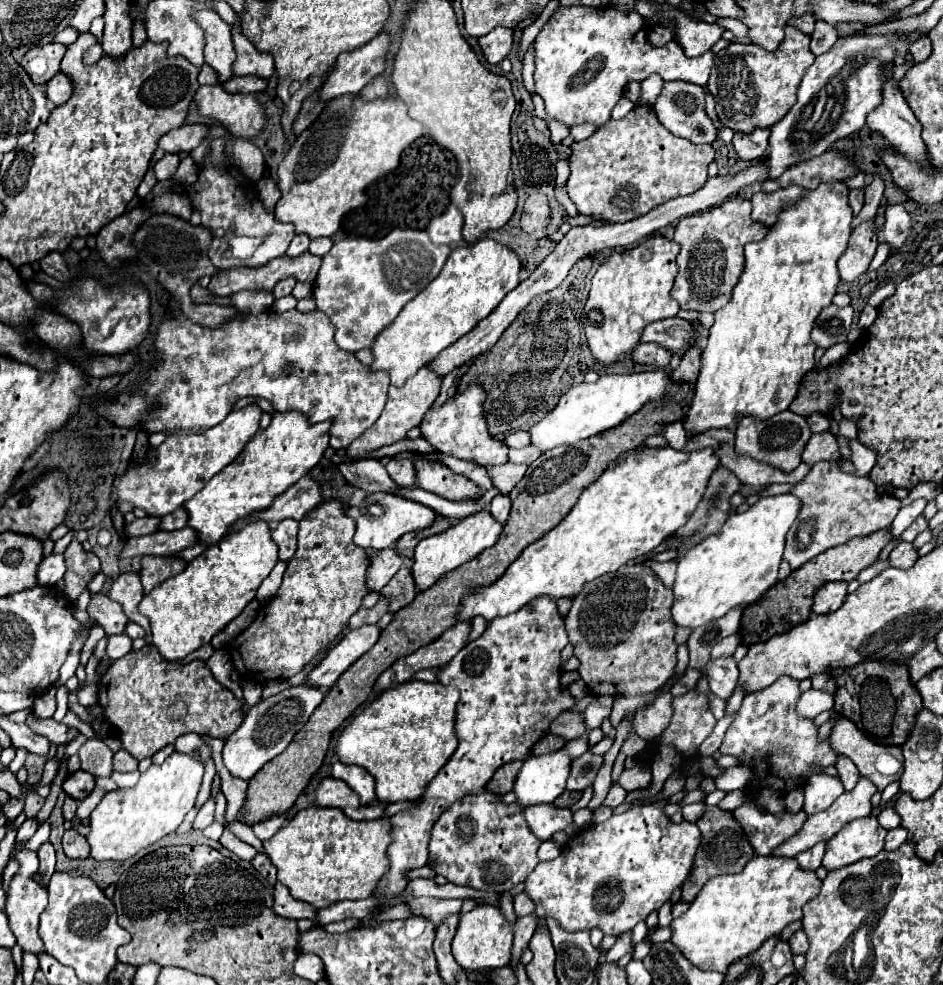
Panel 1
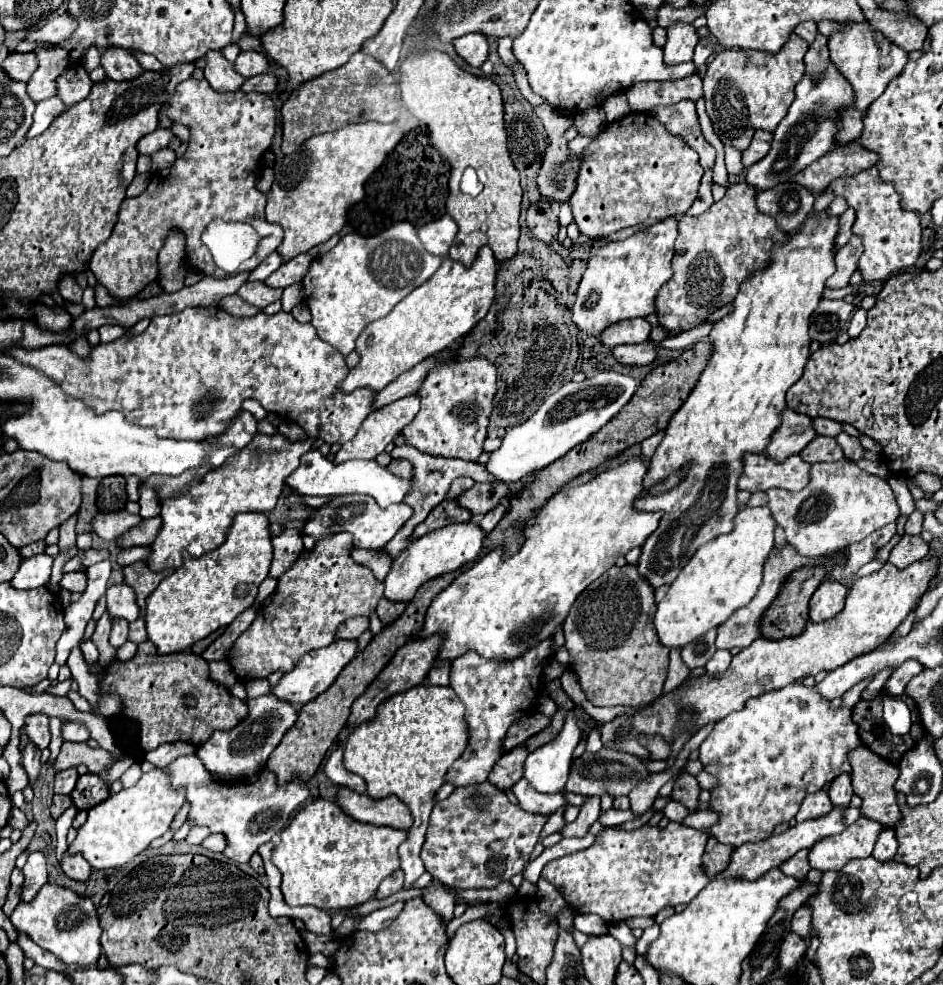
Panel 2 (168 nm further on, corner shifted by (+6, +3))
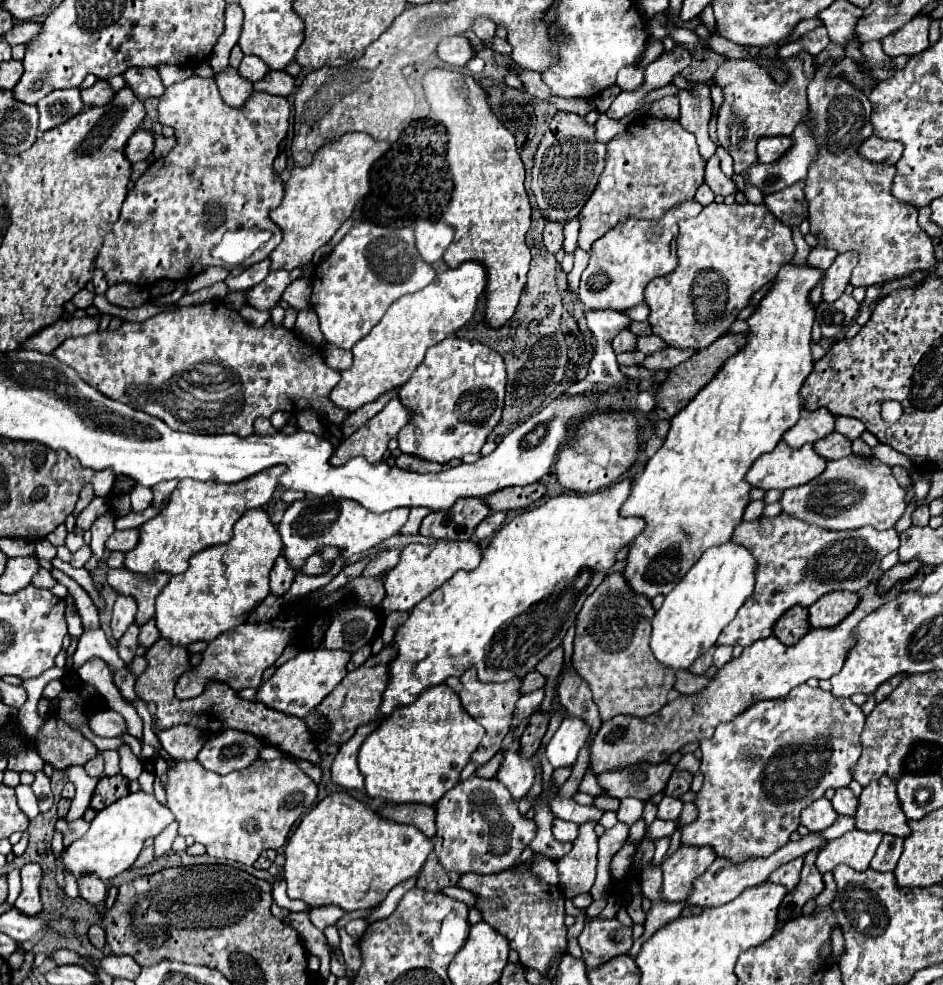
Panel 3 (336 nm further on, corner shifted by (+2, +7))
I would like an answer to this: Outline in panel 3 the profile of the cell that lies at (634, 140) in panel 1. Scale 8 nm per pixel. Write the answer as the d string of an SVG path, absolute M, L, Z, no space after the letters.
M649 115L637 117L629 127L607 143L609 161L593 197L579 213L579 247L589 251L613 225L627 217L661 219L667 209L679 201L693 199L703 183L703 159L699 155L693 133L681 129L679 121L655 119Z

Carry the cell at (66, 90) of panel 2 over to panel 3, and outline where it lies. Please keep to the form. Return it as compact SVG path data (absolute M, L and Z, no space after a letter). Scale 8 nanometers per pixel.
M97 81L93 87L89 87L89 89L81 91L81 93L83 93L83 101L85 101L87 107L103 107L115 95L115 91L109 87L107 81Z

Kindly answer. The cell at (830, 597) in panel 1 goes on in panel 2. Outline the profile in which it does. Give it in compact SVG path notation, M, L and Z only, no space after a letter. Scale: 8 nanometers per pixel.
M823 581L811 597L811 611L809 617L813 621L825 621L835 617L845 605L847 587L839 581Z

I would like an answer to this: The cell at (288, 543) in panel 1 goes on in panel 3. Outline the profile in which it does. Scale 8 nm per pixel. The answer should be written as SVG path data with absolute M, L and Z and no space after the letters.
M279 557L271 571L271 593L275 597L283 597L289 591L293 579L295 579L295 573L289 569L289 565L285 565L285 559Z

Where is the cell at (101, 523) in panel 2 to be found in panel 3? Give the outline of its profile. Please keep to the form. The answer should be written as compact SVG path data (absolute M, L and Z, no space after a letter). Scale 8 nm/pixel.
M95 497L79 515L77 515L77 527L79 529L89 529L91 527L91 523L99 517L99 515L103 515L103 513L109 513L111 509L109 509L109 505L107 505L107 499L103 499L103 497Z

